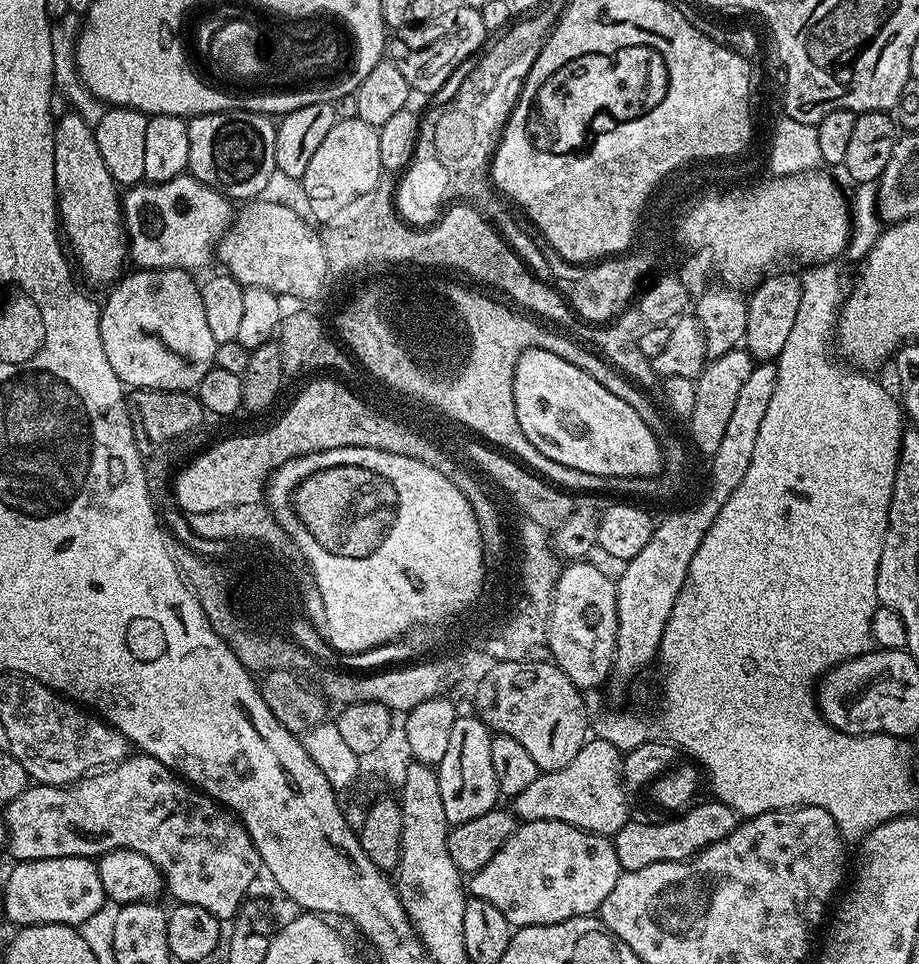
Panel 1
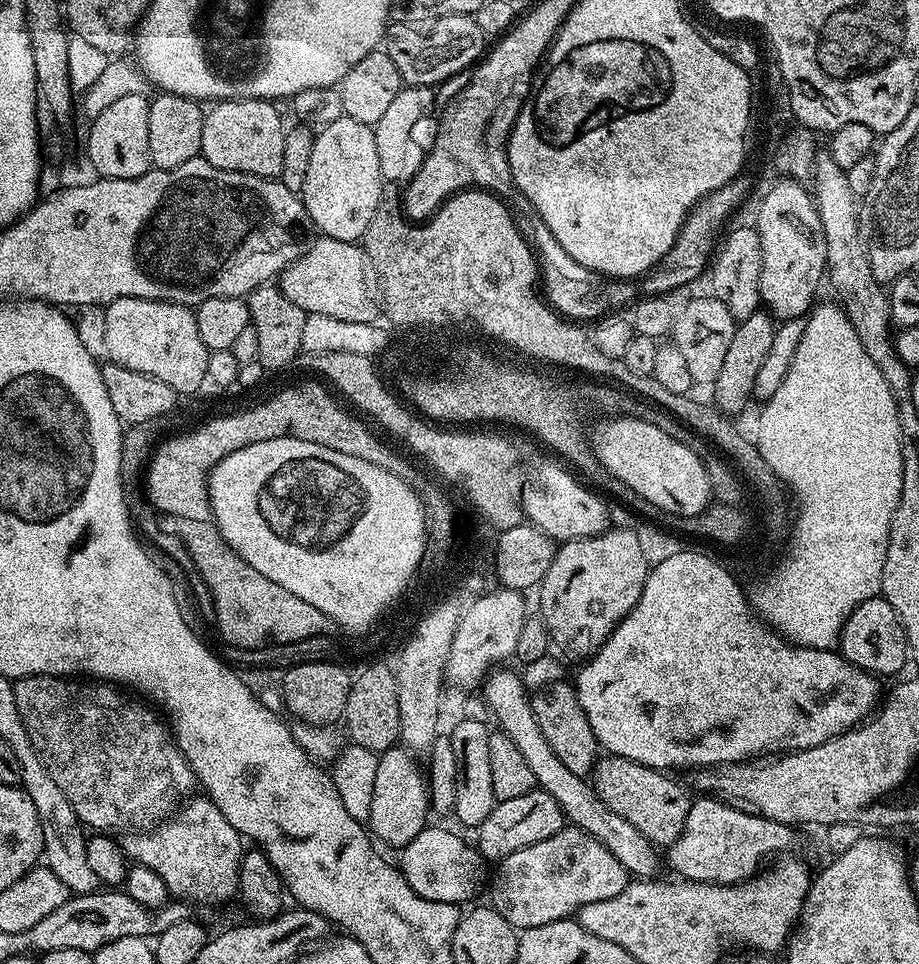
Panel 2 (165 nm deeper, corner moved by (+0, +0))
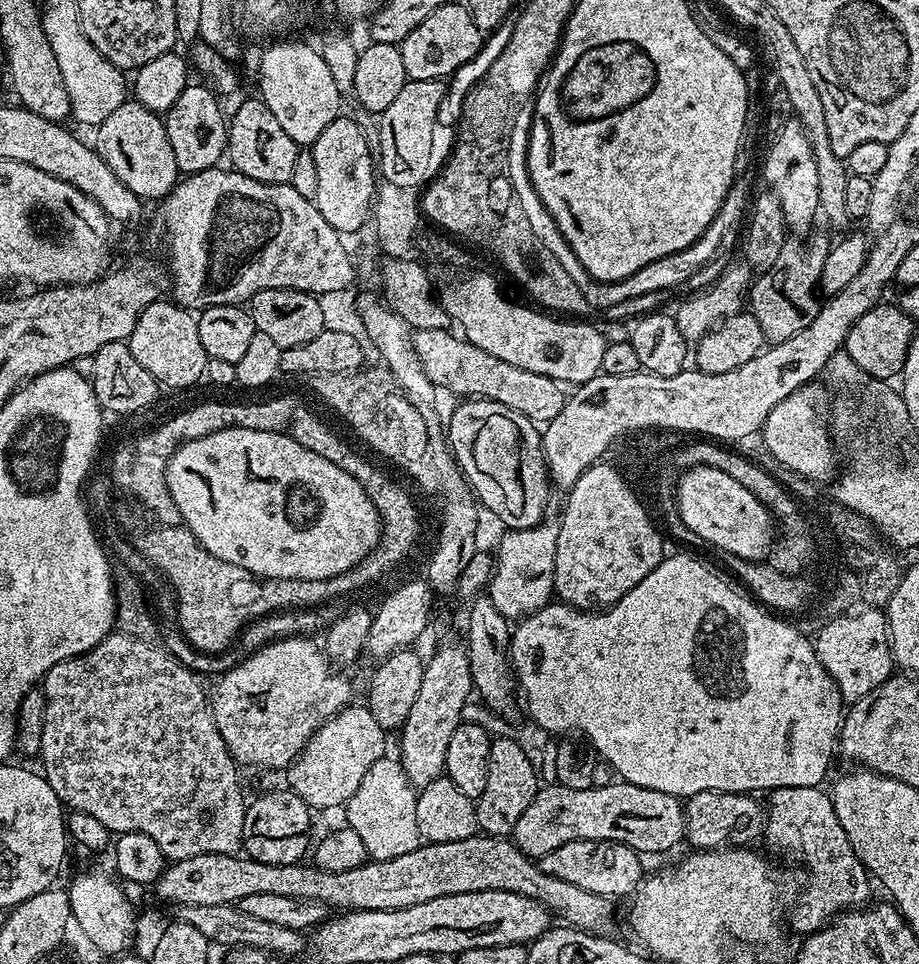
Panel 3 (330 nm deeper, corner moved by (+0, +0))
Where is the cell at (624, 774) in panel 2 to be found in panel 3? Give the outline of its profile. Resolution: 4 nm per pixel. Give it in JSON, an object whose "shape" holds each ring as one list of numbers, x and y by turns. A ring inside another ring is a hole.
{"shape":[[706,790,683,801,684,806,684,840,692,843,691,847,696,850,712,852,715,848,735,848,737,846,748,846,752,840,760,840,766,823,766,808,760,804,755,795,747,792,715,792]]}

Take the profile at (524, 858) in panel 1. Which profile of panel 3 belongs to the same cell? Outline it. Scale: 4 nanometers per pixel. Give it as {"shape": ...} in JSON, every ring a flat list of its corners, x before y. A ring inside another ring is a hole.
{"shape":[[575,840,566,842,566,846,558,846,558,850,550,850,550,854,539,857,538,863,546,874,554,874,554,878,562,878,562,882,574,882,574,886,582,886,582,890,590,890,590,894,628,898,646,875,640,860,643,860,641,853,622,842]]}

